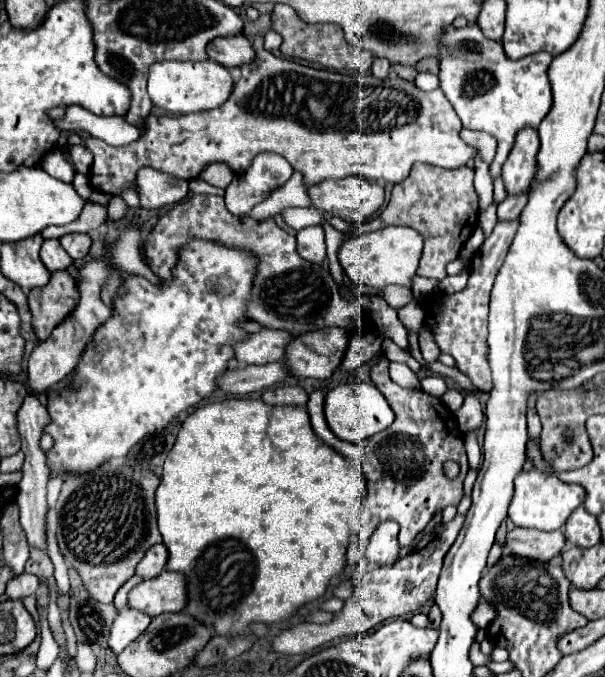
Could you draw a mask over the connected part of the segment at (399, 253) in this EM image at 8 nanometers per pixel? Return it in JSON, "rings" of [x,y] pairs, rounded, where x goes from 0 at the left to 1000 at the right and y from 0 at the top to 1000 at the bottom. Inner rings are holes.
{"rings":[[[641,334],[621,343],[608,343],[598,349],[582,349],[565,357],[559,369],[559,384],[569,402],[582,411],[582,417],[612,425],[635,425],[641,419],[674,422],[681,408],[688,405],[691,384],[698,372],[698,349],[668,334]]]}

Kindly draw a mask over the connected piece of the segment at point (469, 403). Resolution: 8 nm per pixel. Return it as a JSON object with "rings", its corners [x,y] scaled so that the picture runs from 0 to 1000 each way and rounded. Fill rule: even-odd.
{"rings":[[[783,582],[767,585],[767,597],[754,606],[754,617],[757,617],[757,629],[760,629],[764,638],[793,632],[800,612],[797,612],[793,594],[790,594],[790,588]]]}

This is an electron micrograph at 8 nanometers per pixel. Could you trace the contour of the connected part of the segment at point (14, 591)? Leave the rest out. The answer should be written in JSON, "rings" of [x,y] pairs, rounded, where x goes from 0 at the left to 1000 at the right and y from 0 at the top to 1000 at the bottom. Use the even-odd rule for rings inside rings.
{"rings":[[[33,848],[33,851],[26,851],[23,857],[13,860],[10,880],[13,880],[17,886],[33,886],[33,883],[43,883],[43,880],[50,880],[50,877],[60,877],[63,866],[66,866],[63,851]]]}

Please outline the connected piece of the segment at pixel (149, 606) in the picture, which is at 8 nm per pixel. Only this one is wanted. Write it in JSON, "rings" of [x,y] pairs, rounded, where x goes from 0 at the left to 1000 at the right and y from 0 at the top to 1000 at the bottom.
{"rings":[[[271,842],[264,851],[231,860],[215,871],[212,895],[251,913],[271,904],[301,904],[307,895],[304,848]]]}

